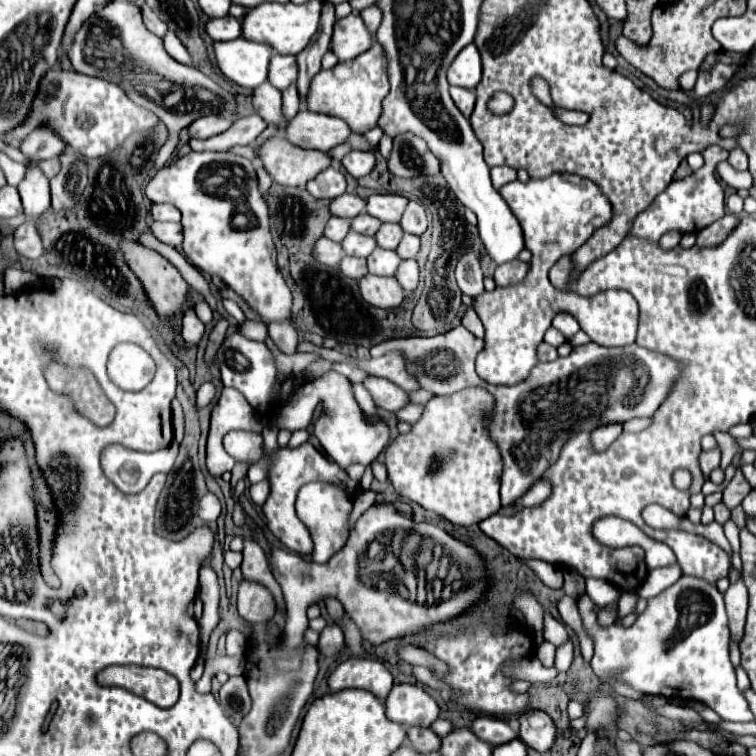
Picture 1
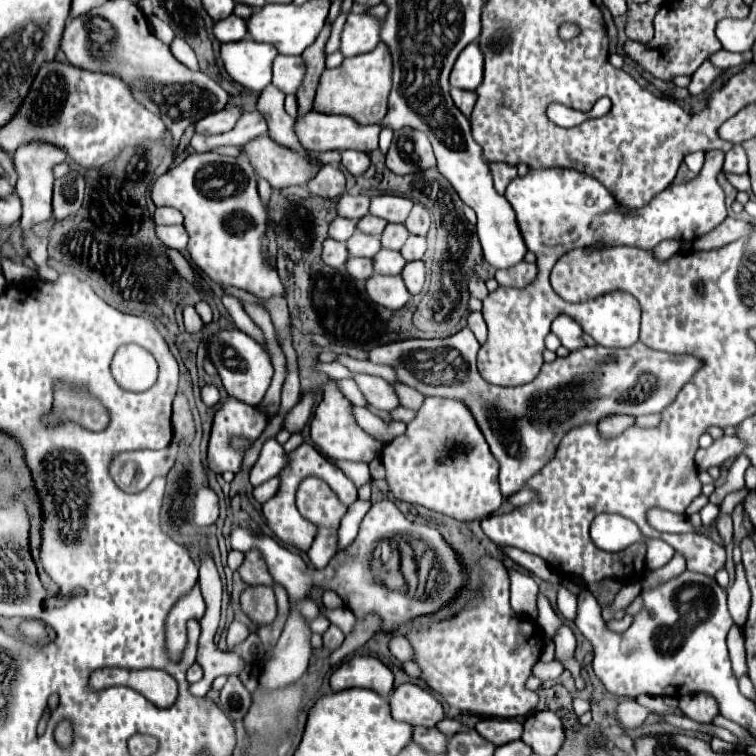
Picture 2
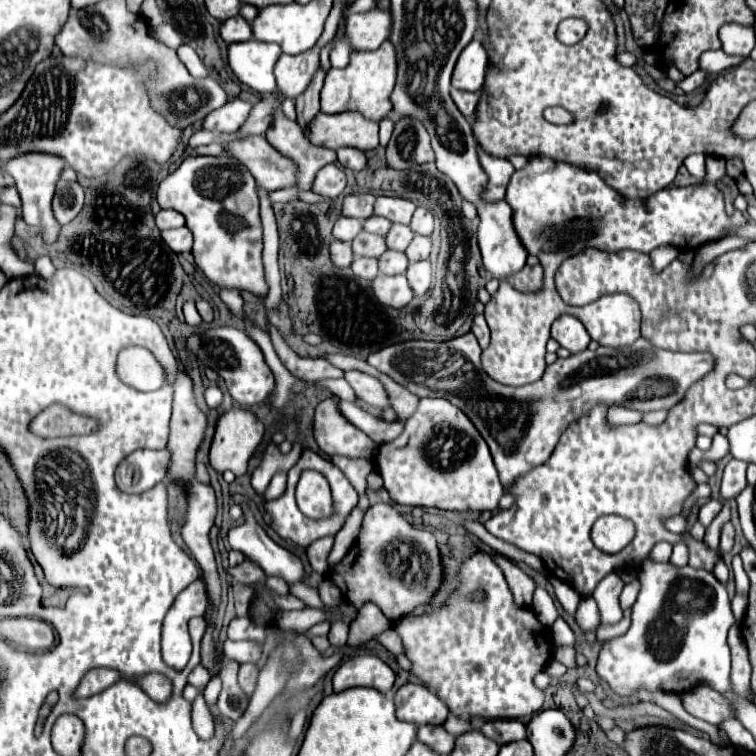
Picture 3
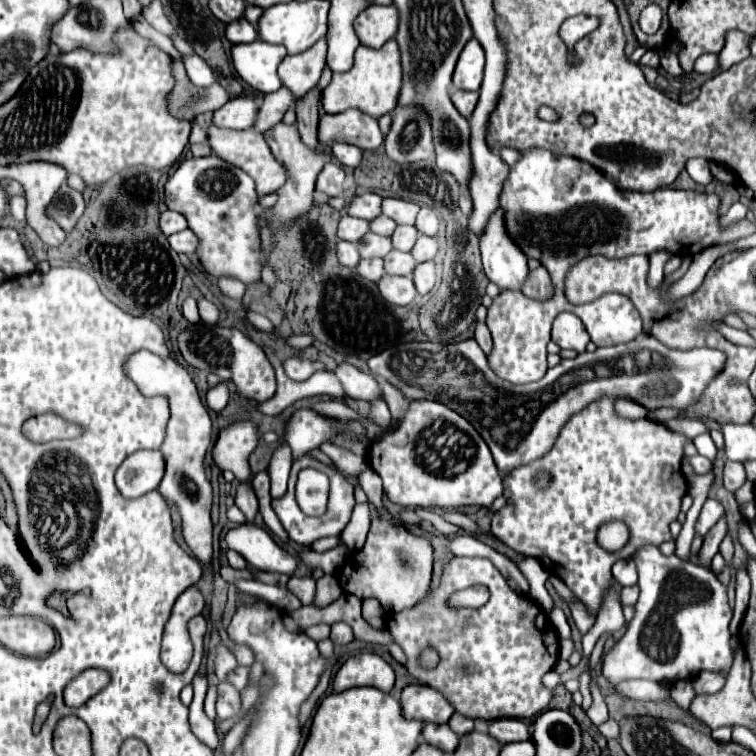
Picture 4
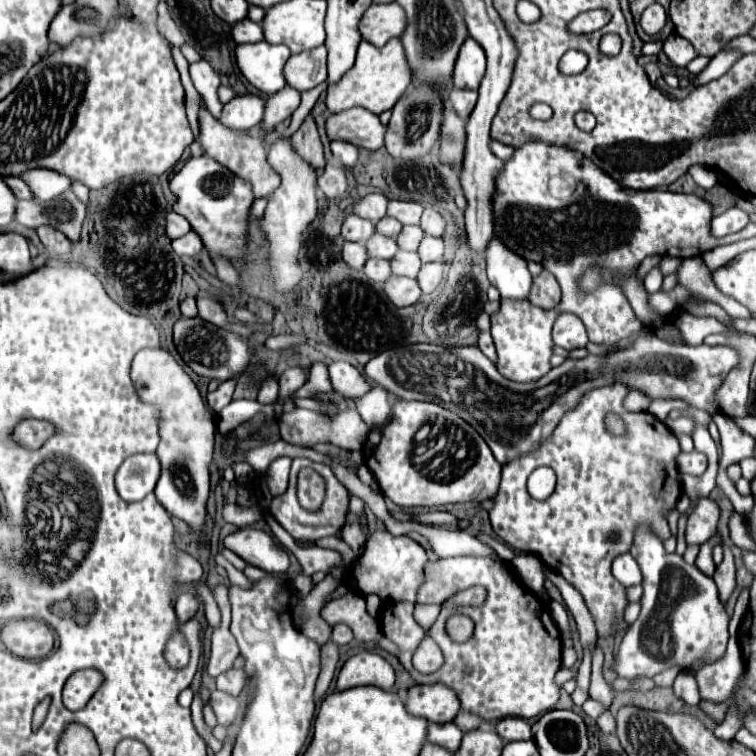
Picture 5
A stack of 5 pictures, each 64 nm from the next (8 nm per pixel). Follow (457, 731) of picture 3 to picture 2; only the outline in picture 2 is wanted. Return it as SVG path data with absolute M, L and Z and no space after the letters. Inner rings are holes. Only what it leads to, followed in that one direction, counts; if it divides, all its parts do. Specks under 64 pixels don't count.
M444 718L444 720L440 720L438 724L436 724L436 728L440 730L440 732L444 732L448 738L452 736L452 734L456 734L456 730L460 730L460 722L458 720L454 720L454 718Z

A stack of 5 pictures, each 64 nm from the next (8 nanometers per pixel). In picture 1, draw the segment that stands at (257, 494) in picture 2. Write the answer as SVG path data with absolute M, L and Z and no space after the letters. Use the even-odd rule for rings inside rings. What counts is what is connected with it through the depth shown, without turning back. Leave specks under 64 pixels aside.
M266 480L250 486L250 498L254 504L262 506L268 498L268 482Z

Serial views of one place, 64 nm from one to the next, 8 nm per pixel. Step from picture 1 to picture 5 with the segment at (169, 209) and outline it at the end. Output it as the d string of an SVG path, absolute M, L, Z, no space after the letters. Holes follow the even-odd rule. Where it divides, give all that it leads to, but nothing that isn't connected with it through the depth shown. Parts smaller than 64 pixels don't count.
M168 212L166 214L166 234L170 238L176 238L176 236L184 236L186 232L190 232L190 224L184 216L176 214L176 212Z

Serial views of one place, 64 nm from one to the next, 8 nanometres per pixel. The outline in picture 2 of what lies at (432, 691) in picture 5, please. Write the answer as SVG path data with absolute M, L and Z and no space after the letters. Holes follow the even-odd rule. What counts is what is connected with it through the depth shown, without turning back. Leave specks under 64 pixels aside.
M402 684L392 692L390 714L410 726L430 728L444 718L444 708L428 690L416 684Z

